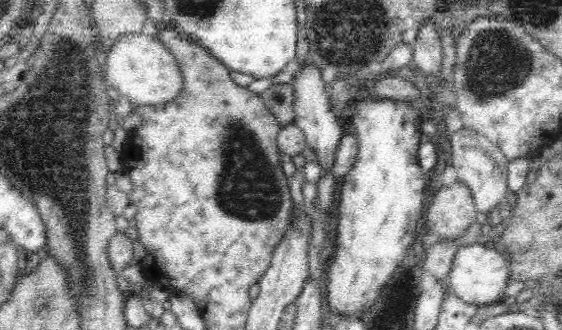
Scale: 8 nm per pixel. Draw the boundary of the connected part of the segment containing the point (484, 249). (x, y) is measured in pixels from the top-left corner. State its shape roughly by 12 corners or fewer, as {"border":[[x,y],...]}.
{"border":[[462,247],[448,275],[462,303],[502,303],[508,255]]}

